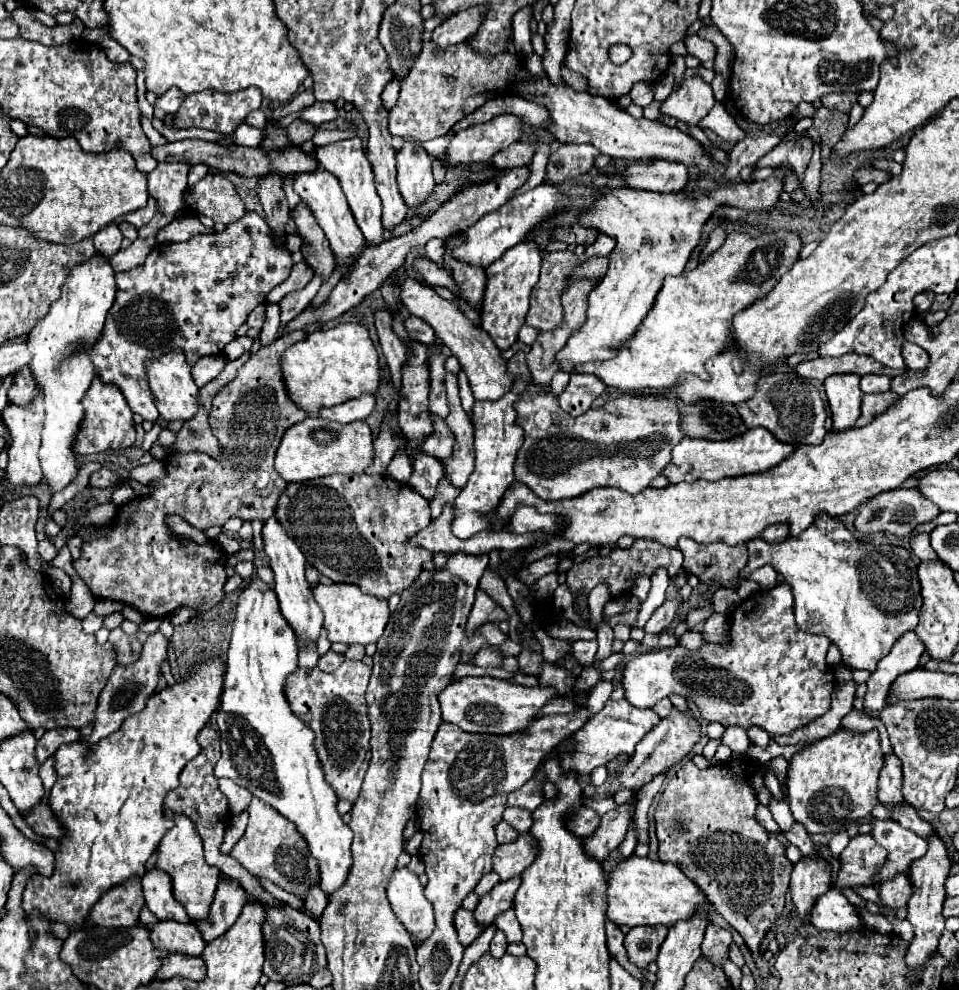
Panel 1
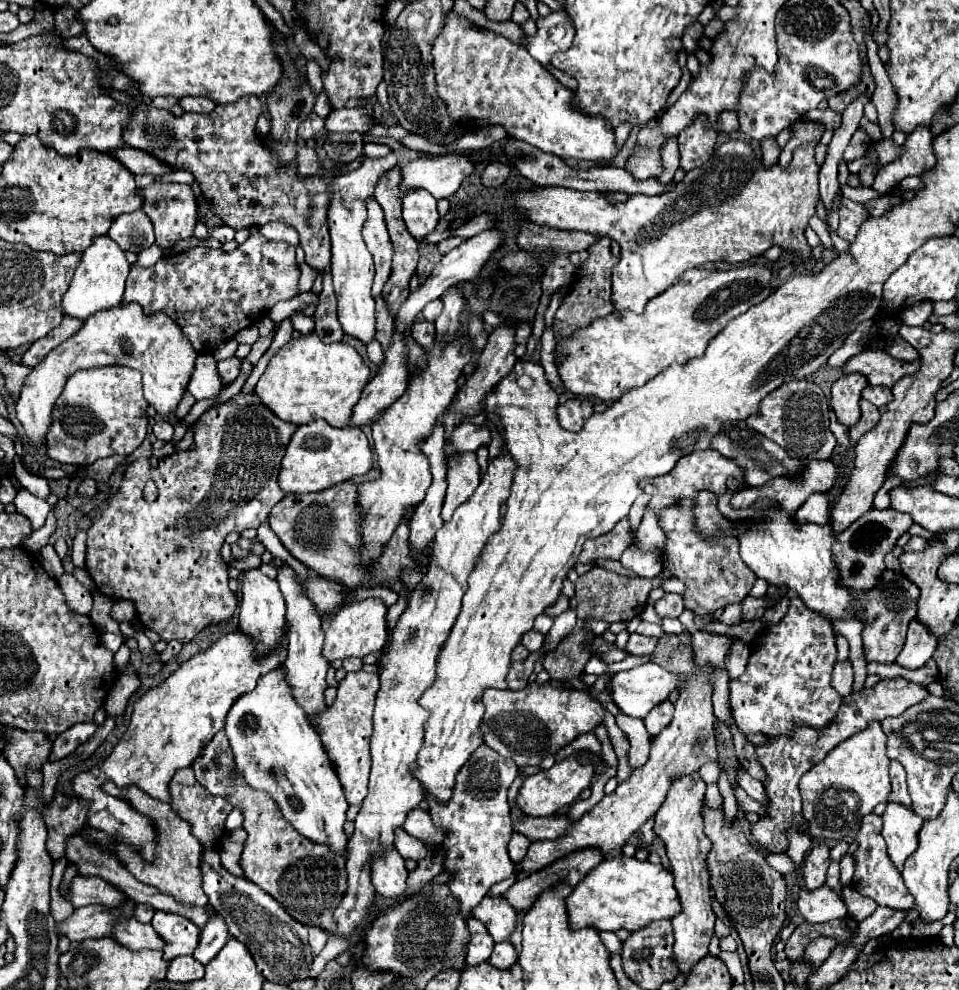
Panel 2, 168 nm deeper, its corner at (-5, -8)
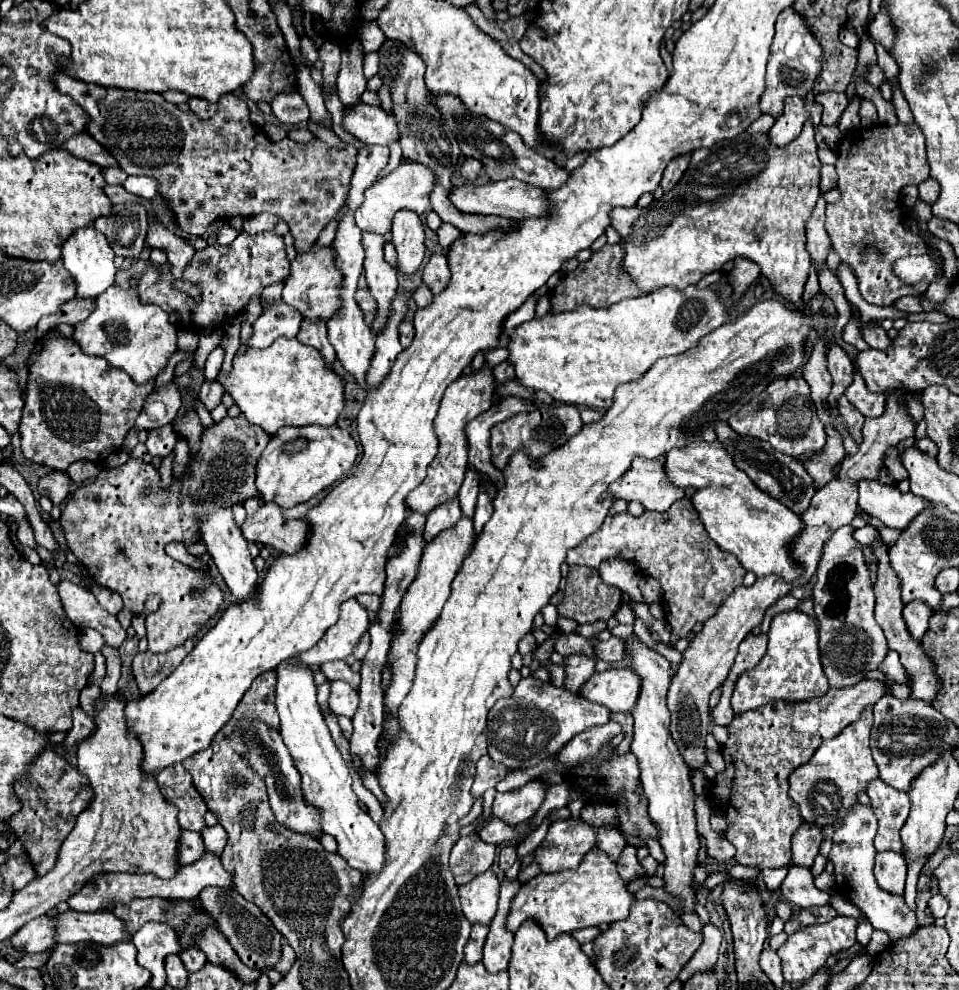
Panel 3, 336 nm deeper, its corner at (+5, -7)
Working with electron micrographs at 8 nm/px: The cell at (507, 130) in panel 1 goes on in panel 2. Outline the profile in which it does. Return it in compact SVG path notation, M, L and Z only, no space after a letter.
M450 153L438 157L418 157L400 169L400 197L408 191L424 189L432 193L434 199L448 199L472 171L474 163L466 155Z

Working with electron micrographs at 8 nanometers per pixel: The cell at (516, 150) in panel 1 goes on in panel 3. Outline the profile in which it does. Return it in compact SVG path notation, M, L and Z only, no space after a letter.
M466 158L462 164L462 176L470 182L474 182L482 172L482 164L476 158Z

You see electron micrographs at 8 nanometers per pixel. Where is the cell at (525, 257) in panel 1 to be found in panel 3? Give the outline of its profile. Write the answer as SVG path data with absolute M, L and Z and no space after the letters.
M486 362L480 370L474 370L468 376L460 376L456 380L456 384L448 386L448 390L444 392L444 398L440 402L436 422L434 422L434 430L440 440L440 450L436 454L436 460L428 466L426 480L416 490L412 490L406 498L408 506L412 510L428 514L434 506L438 506L440 502L448 502L458 494L462 480L464 480L464 470L468 466L468 442L466 442L466 434L464 434L464 426L470 420L474 420L476 416L484 414L484 410L492 408L494 388L496 388L496 380L492 374L492 366Z

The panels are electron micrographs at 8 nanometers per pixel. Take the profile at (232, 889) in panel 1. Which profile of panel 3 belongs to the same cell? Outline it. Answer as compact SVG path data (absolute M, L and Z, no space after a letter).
M190 946L188 950L180 952L180 958L182 958L184 966L188 968L188 972L196 972L206 964L206 954L202 950L198 950L196 946Z

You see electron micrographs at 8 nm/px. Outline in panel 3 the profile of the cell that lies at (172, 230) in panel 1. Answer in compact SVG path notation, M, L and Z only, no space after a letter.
M224 225L216 236L217 242L220 245L229 245L235 240L238 234L239 232L237 232L231 225Z

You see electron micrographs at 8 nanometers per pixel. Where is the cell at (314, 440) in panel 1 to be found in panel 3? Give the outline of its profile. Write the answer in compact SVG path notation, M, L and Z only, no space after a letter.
M316 424L294 428L286 426L278 430L272 442L262 452L256 464L256 486L264 502L276 502L282 508L292 508L300 502L308 502L324 488L344 478L356 462L358 446L348 430L338 426L322 428Z

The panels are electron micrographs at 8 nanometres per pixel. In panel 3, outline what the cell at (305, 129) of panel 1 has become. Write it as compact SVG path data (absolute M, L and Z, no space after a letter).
M298 92L290 94L278 94L272 102L272 114L278 118L278 122L286 128L294 126L306 126L310 112L304 102L304 98Z

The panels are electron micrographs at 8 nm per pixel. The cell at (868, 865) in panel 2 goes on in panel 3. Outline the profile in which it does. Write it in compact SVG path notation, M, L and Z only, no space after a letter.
M858 804L842 822L842 826L834 834L834 846L830 852L830 860L834 862L834 876L836 876L836 890L850 898L860 910L868 916L874 928L888 932L892 940L900 940L912 934L912 930L918 926L916 914L906 906L904 896L888 894L880 890L876 878L874 878L874 836L876 836L876 816L868 806Z

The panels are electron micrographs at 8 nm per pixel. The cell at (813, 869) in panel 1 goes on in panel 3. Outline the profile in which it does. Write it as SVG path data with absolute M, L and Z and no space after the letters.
M802 824L792 838L792 862L798 866L812 868L820 844L822 844L822 830L818 826Z

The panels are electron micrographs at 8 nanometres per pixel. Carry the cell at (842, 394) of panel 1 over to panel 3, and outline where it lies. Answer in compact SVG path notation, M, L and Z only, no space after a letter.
M836 344L828 350L828 372L832 376L832 392L828 396L828 404L836 408L836 398L842 396L844 390L852 384L852 374L854 374L852 360Z

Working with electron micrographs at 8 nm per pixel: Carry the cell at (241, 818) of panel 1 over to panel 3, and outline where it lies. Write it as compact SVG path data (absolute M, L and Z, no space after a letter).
M216 824L216 826L206 826L200 834L206 842L206 852L220 856L226 846L226 830L220 824Z

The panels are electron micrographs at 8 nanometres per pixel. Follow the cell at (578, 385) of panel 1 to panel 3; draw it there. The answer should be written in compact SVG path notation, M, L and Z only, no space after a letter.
M550 404L550 406L536 408L532 412L516 414L492 428L492 438L490 438L492 462L498 470L504 470L504 466L514 450L526 450L528 456L540 458L540 456L548 454L552 448L562 446L570 436L578 434L582 424L584 422L580 420L580 410L576 406L568 406L568 404L558 404L558 406Z

